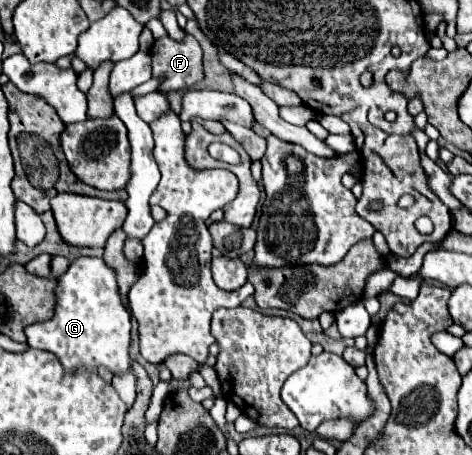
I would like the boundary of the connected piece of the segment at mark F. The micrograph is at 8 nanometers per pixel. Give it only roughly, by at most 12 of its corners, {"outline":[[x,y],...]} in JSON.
{"outline":[[192,35],[152,47],[160,91],[202,81],[202,49]]}

